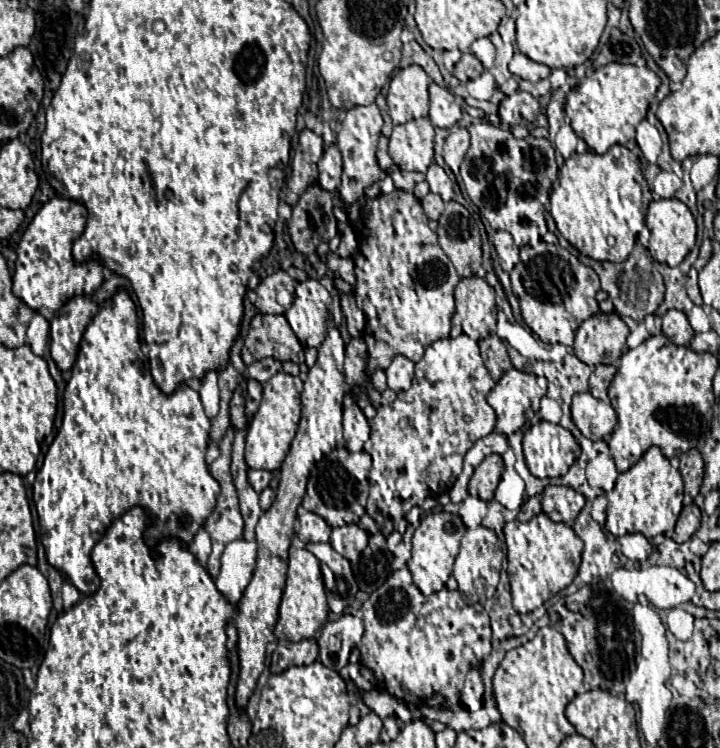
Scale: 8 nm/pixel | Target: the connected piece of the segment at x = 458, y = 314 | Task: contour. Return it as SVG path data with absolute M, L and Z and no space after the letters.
M470 276L470 278L462 278L462 280L458 282L458 286L456 286L454 289L454 299L455 299L455 312L452 317L450 334L452 334L452 324L454 324L454 322L458 322L458 324L460 324L460 328L462 328L462 333L466 334L466 336L470 336L472 340L482 340L482 338L486 338L486 336L490 336L490 334L494 334L494 332L496 332L496 304L494 304L494 290L492 290L492 288L488 286L488 282L486 282L484 278L478 278L478 276Z

